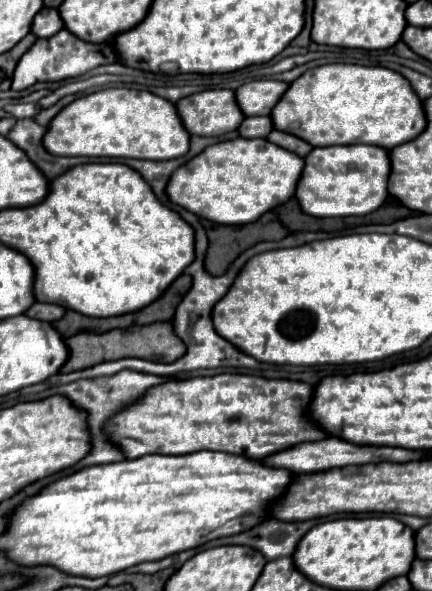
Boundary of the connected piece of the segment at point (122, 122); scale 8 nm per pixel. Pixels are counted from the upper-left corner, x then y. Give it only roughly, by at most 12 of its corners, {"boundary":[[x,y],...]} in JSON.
{"boundary":[[108,88],[68,104],[56,156],[172,160],[190,134],[172,102]]}

